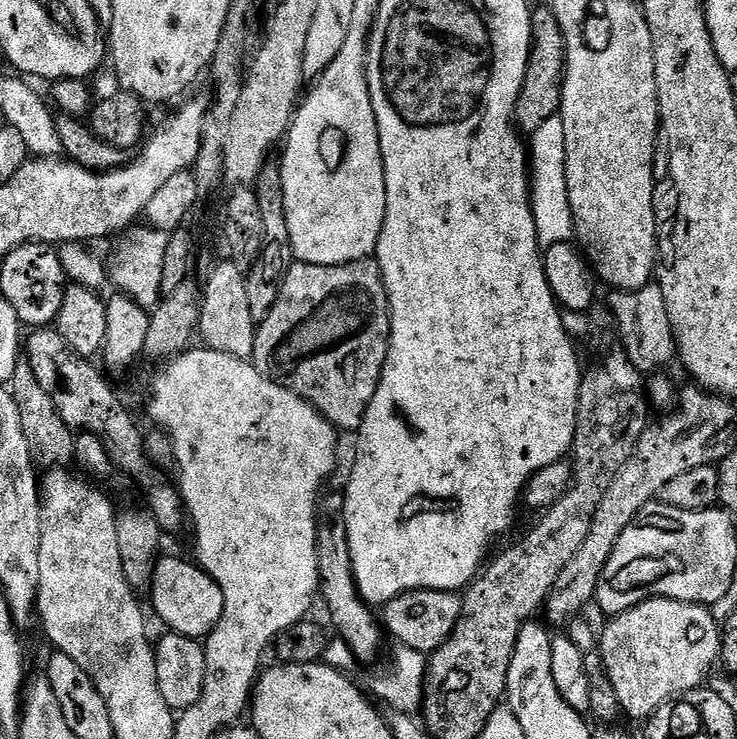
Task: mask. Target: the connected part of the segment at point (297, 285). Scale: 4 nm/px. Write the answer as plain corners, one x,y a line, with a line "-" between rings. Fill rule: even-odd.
375,259
338,266
296,262
285,274
274,306
255,329
256,341
250,360
262,375
313,404
317,412
337,429
356,430
364,421
366,410
378,390
391,329
388,295

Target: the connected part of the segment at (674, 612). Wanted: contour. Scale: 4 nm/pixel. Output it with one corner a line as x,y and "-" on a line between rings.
647,600
630,610
613,615
598,636
598,651
613,683
619,711
636,720
655,717
665,704
681,694
701,687
712,667
720,660
721,625
703,604
687,604
677,600

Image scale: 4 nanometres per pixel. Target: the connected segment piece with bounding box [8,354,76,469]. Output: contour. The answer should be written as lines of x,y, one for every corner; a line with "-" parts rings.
22,354
15,360
14,374
8,382
15,405
18,406
18,414
22,421
22,432
26,437
27,449
30,450
30,458
35,467
58,468
69,466
74,462
75,433
68,427
64,419
58,414
53,404
53,399
46,394
46,390
34,377
33,367
26,354

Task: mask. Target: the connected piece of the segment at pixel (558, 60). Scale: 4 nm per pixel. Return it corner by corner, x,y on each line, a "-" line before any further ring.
541,6
532,14
532,56
528,60
528,78
516,103
516,119
528,134
536,132
560,110
560,84
558,77
565,65
564,34
558,18
547,7

